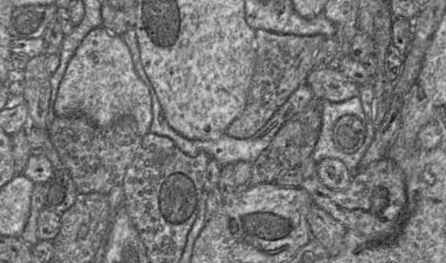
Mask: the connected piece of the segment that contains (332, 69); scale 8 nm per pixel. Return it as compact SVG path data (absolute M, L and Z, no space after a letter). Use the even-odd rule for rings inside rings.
M335 65L314 68L307 76L306 83L314 97L331 102L341 102L359 96L360 86L346 77Z

